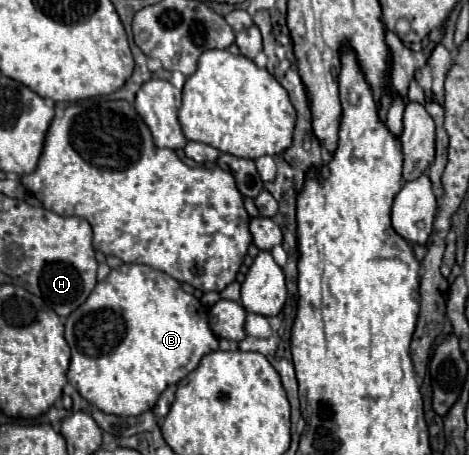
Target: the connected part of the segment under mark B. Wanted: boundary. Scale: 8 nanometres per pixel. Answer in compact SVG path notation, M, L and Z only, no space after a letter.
M127 263L111 269L107 279L97 283L89 299L67 317L65 339L71 347L69 383L91 405L117 417L135 417L153 409L169 385L185 379L205 355L217 351L217 337L209 329L207 309L195 295L185 293L173 277L153 267Z

